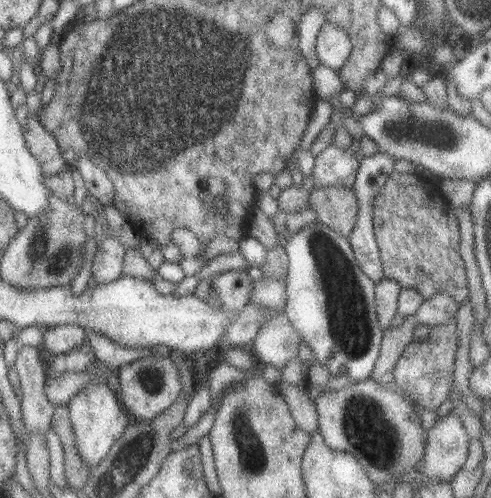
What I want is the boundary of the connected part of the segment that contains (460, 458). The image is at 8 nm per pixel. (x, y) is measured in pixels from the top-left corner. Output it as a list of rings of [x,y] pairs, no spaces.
[[[457,414],[440,415],[425,431],[424,452],[419,475],[425,481],[447,481],[460,470],[467,455],[469,436],[459,423]]]

